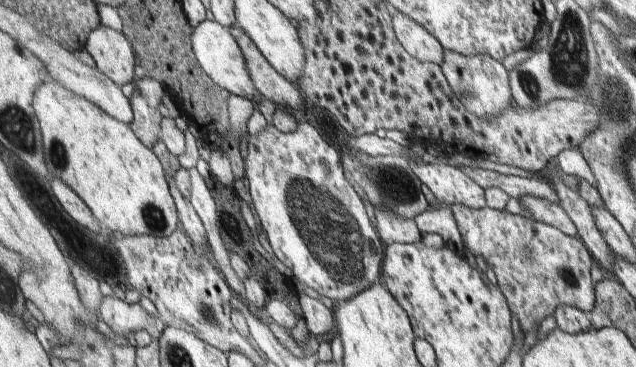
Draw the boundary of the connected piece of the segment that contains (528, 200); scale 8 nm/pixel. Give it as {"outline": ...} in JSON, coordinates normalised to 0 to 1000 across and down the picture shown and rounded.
{"outline":[[[822,531],[818,553],[825,559],[825,569],[841,599],[876,619],[892,640],[909,643],[907,613],[881,553],[869,553],[844,531]]]}

